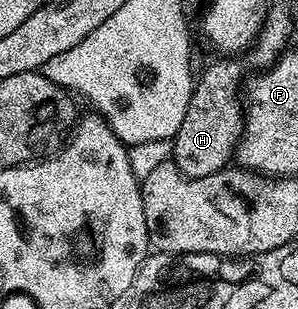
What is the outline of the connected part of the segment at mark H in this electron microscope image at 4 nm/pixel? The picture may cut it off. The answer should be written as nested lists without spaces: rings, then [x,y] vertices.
[[[220,58],[197,77],[190,106],[173,136],[171,161],[186,177],[206,177],[227,167],[244,128],[243,105],[239,90],[246,72],[236,58]]]

